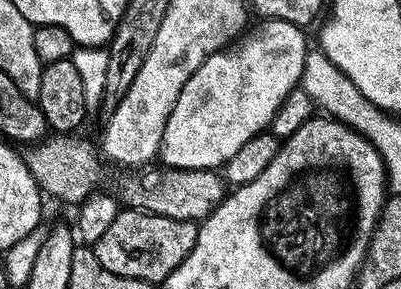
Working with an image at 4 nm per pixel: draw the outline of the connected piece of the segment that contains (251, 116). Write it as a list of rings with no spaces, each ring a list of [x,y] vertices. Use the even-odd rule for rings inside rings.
[[[277,18],[267,19],[259,24],[261,26],[254,27],[255,25],[253,25],[243,36],[225,46],[221,53],[211,54],[198,68],[198,72],[194,72],[194,76],[190,76],[190,80],[186,80],[186,88],[182,88],[182,92],[178,92],[178,100],[170,112],[170,120],[166,120],[166,132],[162,132],[158,158],[163,165],[174,168],[198,168],[199,170],[216,170],[223,167],[224,163],[228,162],[247,141],[271,127],[274,116],[280,105],[286,100],[286,96],[290,96],[290,92],[300,86],[300,78],[304,74],[304,61],[310,49],[310,43],[304,39],[305,31],[286,20],[278,20]]]

